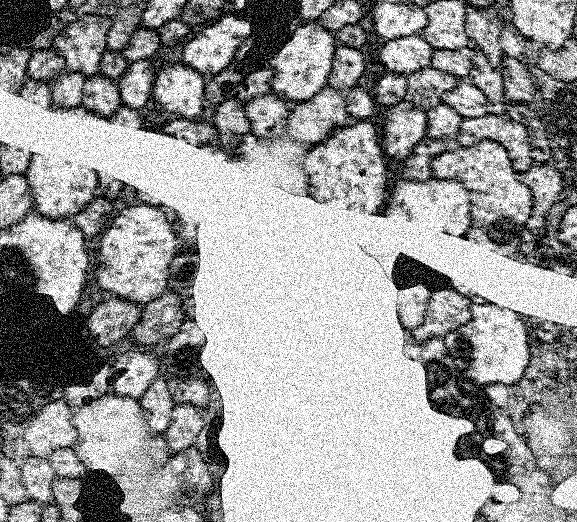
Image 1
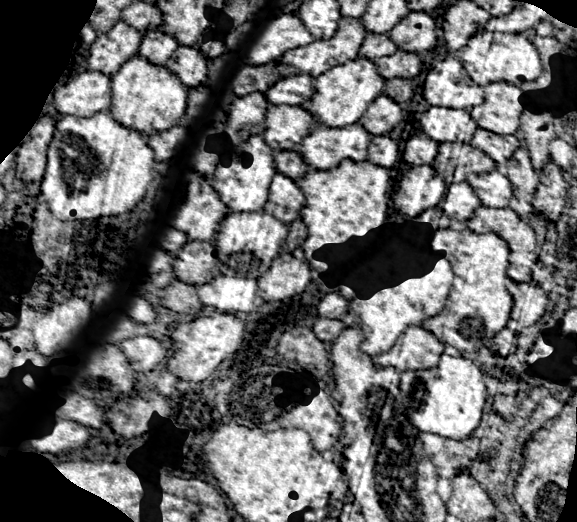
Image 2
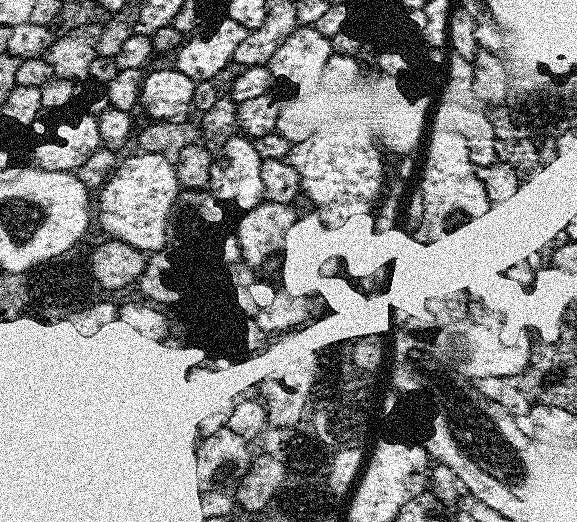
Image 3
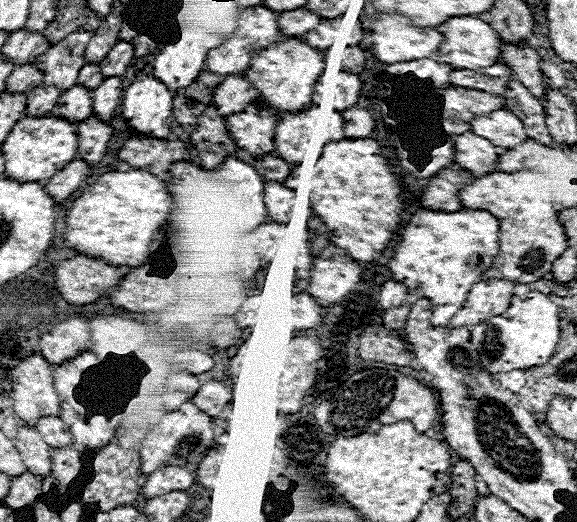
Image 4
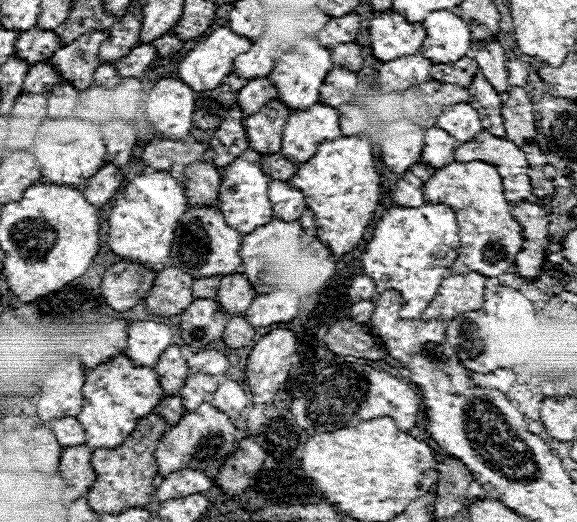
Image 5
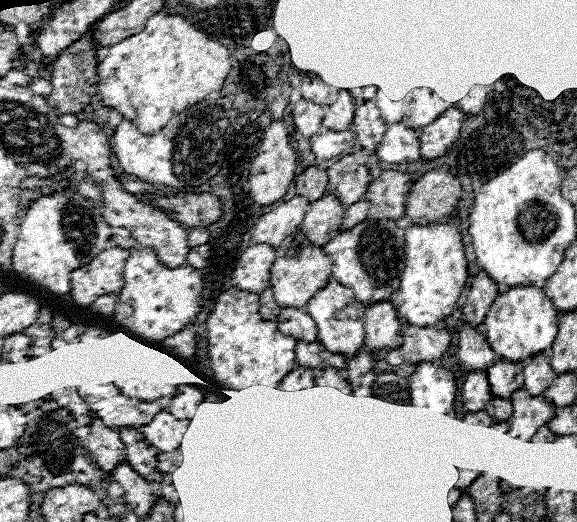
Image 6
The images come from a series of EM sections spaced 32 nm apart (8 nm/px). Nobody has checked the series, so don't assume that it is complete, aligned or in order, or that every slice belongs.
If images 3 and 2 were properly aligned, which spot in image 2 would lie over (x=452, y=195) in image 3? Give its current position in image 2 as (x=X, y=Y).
(x=477, y=301)

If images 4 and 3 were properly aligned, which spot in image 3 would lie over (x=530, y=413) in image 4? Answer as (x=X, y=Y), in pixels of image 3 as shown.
(x=513, y=422)

